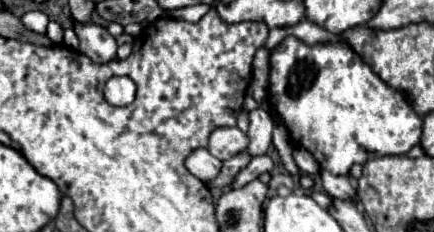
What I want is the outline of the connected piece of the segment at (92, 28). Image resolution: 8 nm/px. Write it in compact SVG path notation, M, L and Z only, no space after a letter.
M73 22L73 30L79 38L79 52L89 56L97 64L111 62L117 56L117 42L115 38L103 28L93 22Z

